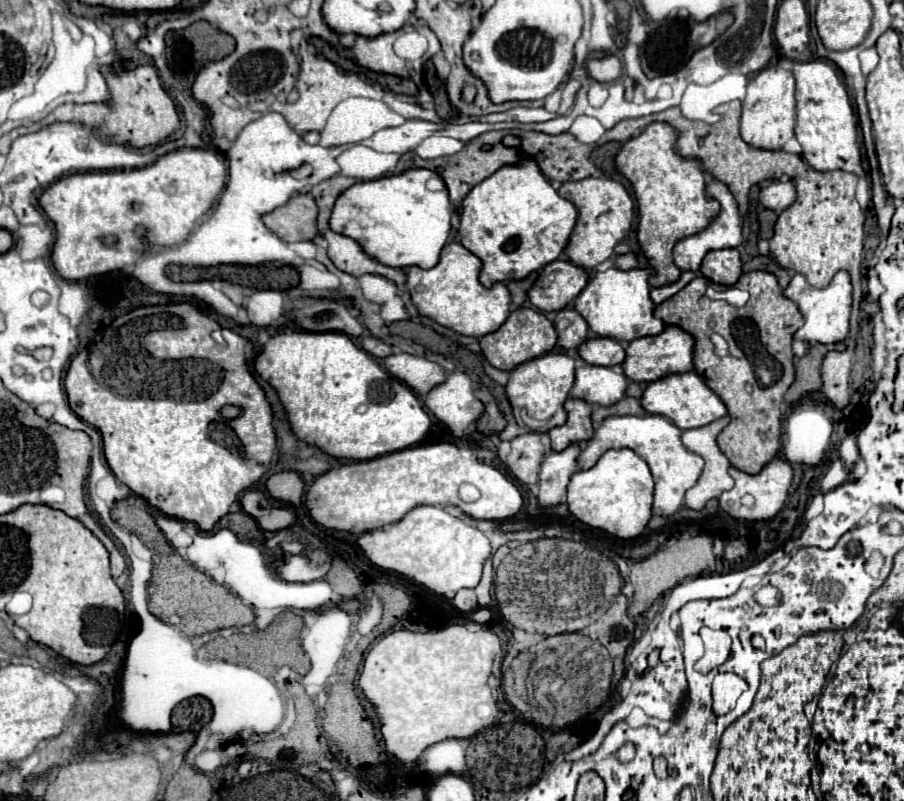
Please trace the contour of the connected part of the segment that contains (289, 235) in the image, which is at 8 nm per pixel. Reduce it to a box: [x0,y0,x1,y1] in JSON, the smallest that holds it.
[264,194,320,242]

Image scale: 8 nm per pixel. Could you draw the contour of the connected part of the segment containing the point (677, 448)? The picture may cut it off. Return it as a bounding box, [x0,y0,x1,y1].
[578,416,704,516]

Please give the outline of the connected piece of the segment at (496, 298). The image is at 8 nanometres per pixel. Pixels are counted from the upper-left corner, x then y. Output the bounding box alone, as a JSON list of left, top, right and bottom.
[406,242,510,338]

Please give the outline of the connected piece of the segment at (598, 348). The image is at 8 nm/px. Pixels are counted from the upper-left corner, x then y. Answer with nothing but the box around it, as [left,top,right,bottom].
[578,338,626,366]

